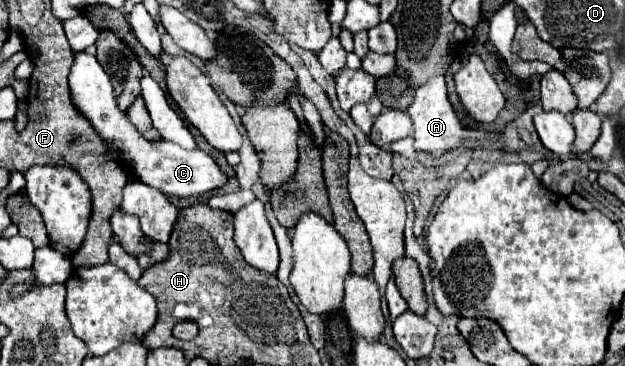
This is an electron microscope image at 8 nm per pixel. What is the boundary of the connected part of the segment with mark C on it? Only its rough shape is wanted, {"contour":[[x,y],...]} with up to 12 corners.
{"contour":[[86,51],[68,81],[108,155],[164,195],[228,183],[208,153],[144,139]]}

